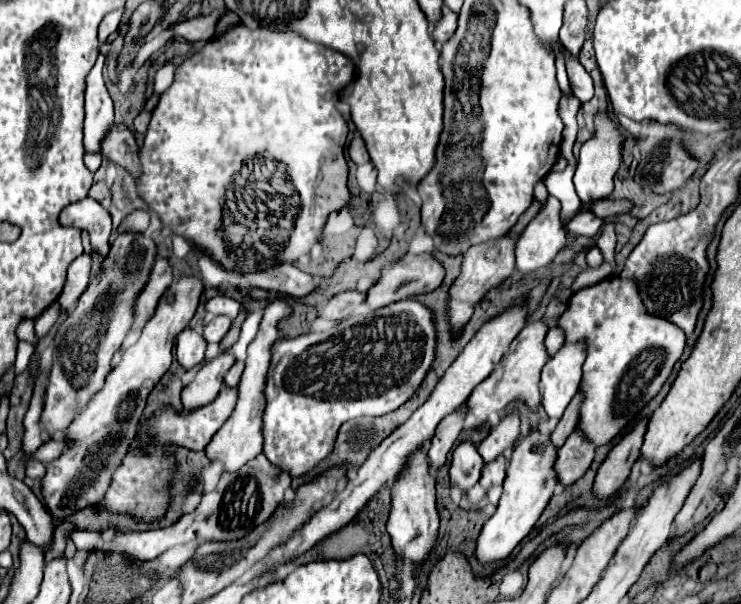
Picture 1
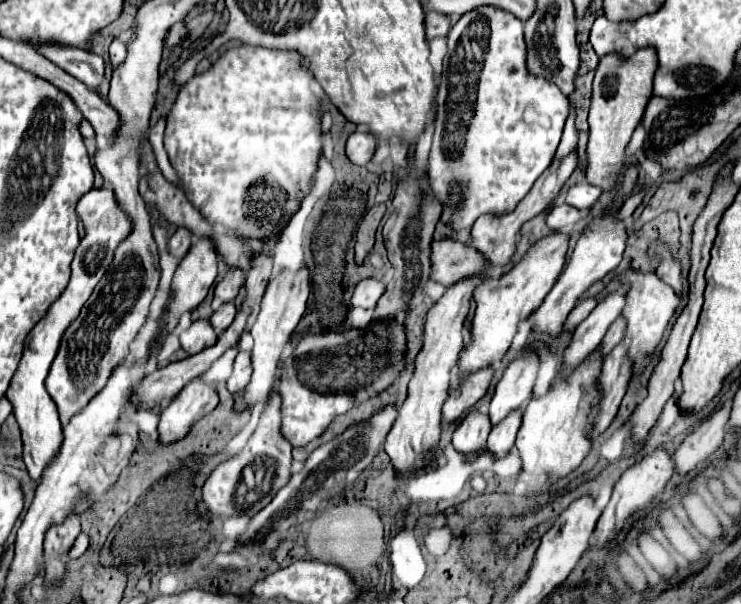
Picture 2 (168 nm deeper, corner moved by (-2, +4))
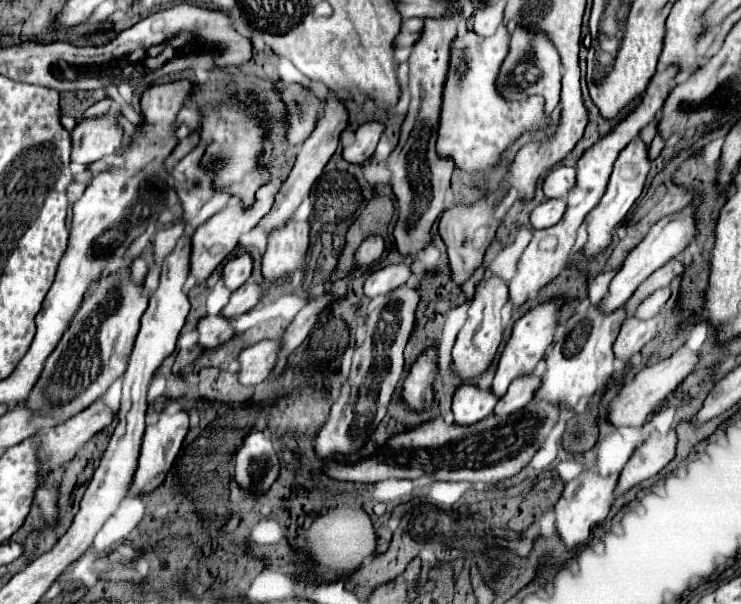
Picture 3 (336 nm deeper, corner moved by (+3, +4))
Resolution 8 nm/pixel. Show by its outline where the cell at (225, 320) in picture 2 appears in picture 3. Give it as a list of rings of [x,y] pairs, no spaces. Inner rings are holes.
[[[247,281],[245,285],[241,285],[237,291],[233,291],[229,303],[223,307],[221,315],[225,319],[235,319],[237,315],[247,313],[251,307],[255,307],[259,303],[259,299],[263,297],[261,287],[255,281]]]

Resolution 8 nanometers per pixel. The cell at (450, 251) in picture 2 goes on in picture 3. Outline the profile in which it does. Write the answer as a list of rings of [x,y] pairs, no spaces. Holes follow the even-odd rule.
[[[489,275],[489,279],[481,279],[479,281],[479,285],[477,285],[477,295],[483,291],[483,295],[485,297],[477,297],[477,303],[474,304],[474,297],[473,297],[473,304],[468,310],[468,318],[465,322],[465,325],[461,327],[461,331],[459,331],[459,335],[457,335],[457,341],[455,341],[455,347],[453,347],[453,351],[451,351],[451,355],[453,355],[453,367],[455,367],[455,373],[457,373],[457,377],[461,379],[461,381],[469,381],[469,379],[475,379],[477,375],[481,375],[481,373],[485,373],[487,369],[489,369],[489,365],[493,363],[493,357],[495,357],[495,353],[497,353],[497,347],[499,347],[499,343],[501,343],[501,309],[503,309],[503,305],[505,305],[505,301],[507,301],[507,283],[499,277],[499,275]]]

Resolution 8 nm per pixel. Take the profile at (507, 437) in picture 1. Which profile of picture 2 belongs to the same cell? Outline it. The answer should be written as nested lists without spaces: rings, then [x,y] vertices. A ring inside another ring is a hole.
[[[534,349],[510,361],[502,379],[496,385],[496,393],[490,403],[492,425],[502,421],[512,409],[518,409],[528,403],[538,375],[538,365],[540,365],[540,355]]]

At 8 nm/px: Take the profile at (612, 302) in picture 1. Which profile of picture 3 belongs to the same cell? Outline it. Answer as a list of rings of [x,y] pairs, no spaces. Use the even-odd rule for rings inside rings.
[[[657,289],[653,291],[641,305],[637,311],[637,319],[653,319],[659,313],[659,307],[669,299],[671,291],[669,289]]]

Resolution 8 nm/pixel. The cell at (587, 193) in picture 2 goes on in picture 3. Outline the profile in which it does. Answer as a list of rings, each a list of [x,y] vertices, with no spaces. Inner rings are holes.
[[[555,167],[545,183],[543,183],[543,193],[547,199],[567,199],[569,191],[573,189],[573,185],[577,183],[577,171],[575,167]]]

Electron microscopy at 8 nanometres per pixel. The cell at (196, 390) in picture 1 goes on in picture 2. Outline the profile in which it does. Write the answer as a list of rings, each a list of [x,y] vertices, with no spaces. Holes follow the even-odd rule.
[[[198,381],[188,383],[176,399],[160,413],[158,441],[170,445],[180,441],[190,433],[194,421],[200,413],[210,413],[218,405],[218,393],[212,385],[202,385]]]

